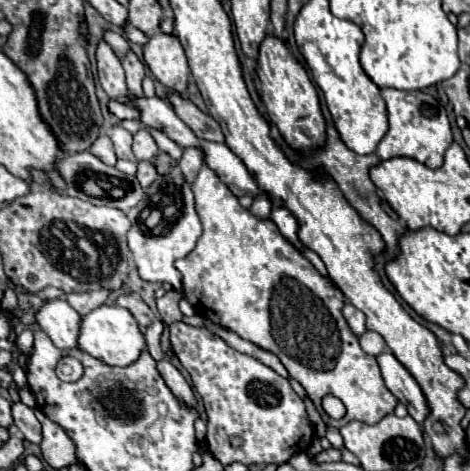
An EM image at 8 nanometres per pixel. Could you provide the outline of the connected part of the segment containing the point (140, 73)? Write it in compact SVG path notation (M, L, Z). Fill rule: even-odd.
M130 49L126 53L126 85L132 95L142 97L142 79L144 79L144 63L136 57L136 53Z

